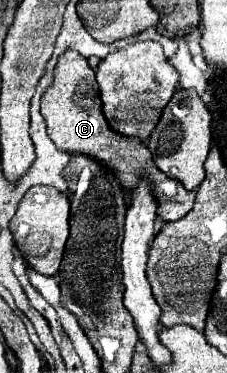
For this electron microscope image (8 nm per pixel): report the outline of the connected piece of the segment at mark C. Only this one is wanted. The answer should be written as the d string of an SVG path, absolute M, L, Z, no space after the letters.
M64 52L60 56L60 60L56 64L54 82L42 98L40 112L44 114L50 140L60 150L66 150L68 154L86 154L86 156L106 164L116 174L124 192L132 192L140 180L148 180L152 184L152 194L158 204L158 216L164 222L178 220L192 210L194 190L188 192L184 186L178 184L176 194L162 194L158 190L158 184L162 180L168 180L168 176L156 168L146 144L140 138L128 138L110 128L110 124L102 112L102 100L100 100L100 92L98 92L96 74L84 56L80 56L76 52Z

